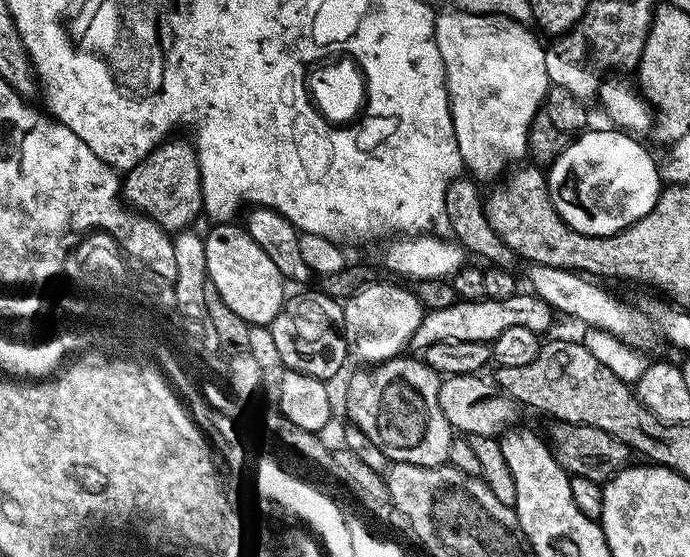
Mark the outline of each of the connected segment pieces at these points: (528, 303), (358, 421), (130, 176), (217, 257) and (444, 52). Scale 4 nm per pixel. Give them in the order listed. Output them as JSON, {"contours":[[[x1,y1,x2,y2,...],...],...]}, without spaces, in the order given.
{"contours":[[[528,290,517,291,516,295,501,300,460,300,457,304,448,304,445,308,429,309,419,324,418,329,411,336,409,349,423,352,435,342,480,342,489,343,496,341,506,330,521,327,537,334,544,331,552,324,554,310,542,298]],[[401,354,393,360,354,372,347,388,347,419,362,430,389,461,414,466,447,464,454,430,446,414,442,414,442,376,423,359,411,360,408,356,412,357]],[[175,139,165,140,122,176,122,199,125,205,148,216,169,234,191,229,195,225,192,223,196,215,199,217,204,207,195,143,191,139]],[[216,222,211,227,209,232,203,233,209,285,220,295,222,302,226,302,226,306,230,306,230,310,234,310,234,314,238,314,238,318,245,320,249,326,253,324,271,325,286,299,284,275,280,273,278,266,274,266,274,262,262,250,262,246,258,246,258,242,250,238,247,228,236,222]],[[447,11,436,16,433,32,438,54,444,63,448,102,454,134,458,138,458,150,462,154,465,169,477,181,483,182,491,176,500,178,509,166,519,165,527,157,528,131,536,113,541,111,544,95,550,87,546,74,545,45,540,44,541,37,529,25,505,16]]]}

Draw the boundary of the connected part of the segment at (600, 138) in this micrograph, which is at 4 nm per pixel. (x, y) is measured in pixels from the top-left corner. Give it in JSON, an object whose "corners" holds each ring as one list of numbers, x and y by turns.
{"corners":[[619,130,592,131,579,133,568,143,566,150,562,150,559,158,547,169,546,187,554,210,571,228,587,236,609,236,654,210,662,191,662,181,657,161,652,161,651,154,636,141,639,139,635,135]]}

